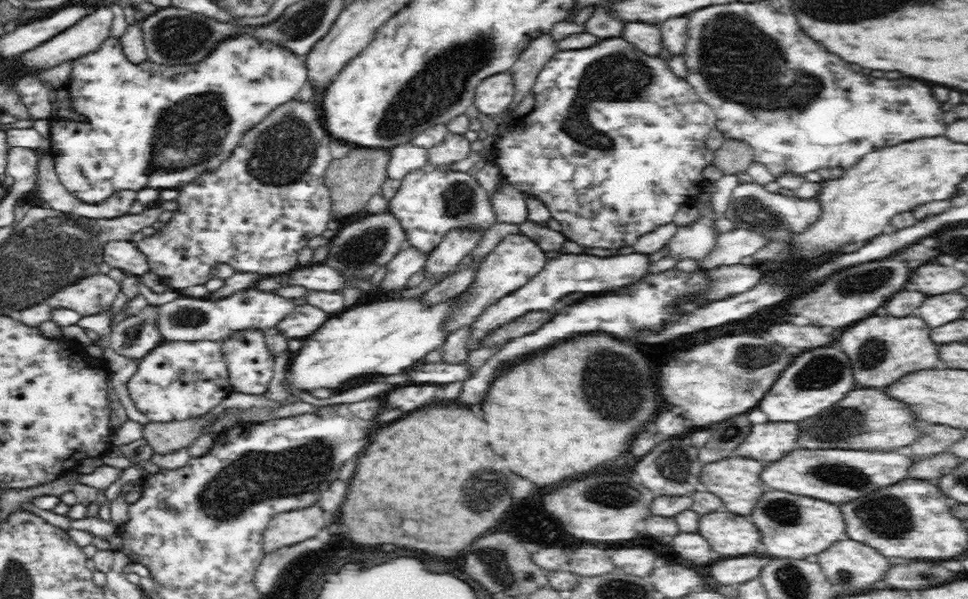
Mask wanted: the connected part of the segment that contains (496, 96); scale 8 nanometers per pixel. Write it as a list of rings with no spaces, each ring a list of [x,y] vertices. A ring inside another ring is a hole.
[[[508,72],[483,78],[476,88],[474,104],[482,114],[502,114],[514,98],[515,86]]]

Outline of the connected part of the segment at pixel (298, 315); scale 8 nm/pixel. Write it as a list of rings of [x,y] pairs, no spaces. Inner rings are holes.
[[[296,306],[294,314],[290,314],[273,328],[288,339],[300,338],[316,332],[326,320],[328,314],[316,306]]]

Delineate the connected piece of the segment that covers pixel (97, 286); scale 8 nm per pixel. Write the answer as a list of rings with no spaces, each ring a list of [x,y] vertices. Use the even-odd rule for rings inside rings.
[[[110,275],[88,276],[48,298],[54,308],[70,308],[82,317],[108,312],[118,298],[121,284]]]

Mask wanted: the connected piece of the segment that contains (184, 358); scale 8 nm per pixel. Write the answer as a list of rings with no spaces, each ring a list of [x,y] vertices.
[[[223,340],[164,341],[140,360],[126,386],[136,408],[152,422],[186,420],[206,414],[234,392]]]

